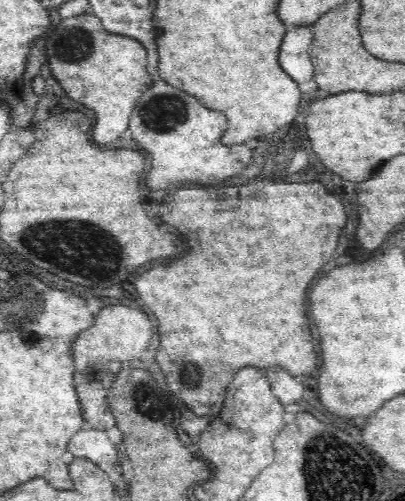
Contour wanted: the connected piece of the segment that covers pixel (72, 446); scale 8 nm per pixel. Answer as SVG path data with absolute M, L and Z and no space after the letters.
M79 430L75 437L71 438L69 443L69 451L75 455L75 458L83 457L95 463L100 469L106 473L113 472L112 482L118 480L118 472L113 468L117 459L117 449L115 445L109 441L105 431L95 430Z

